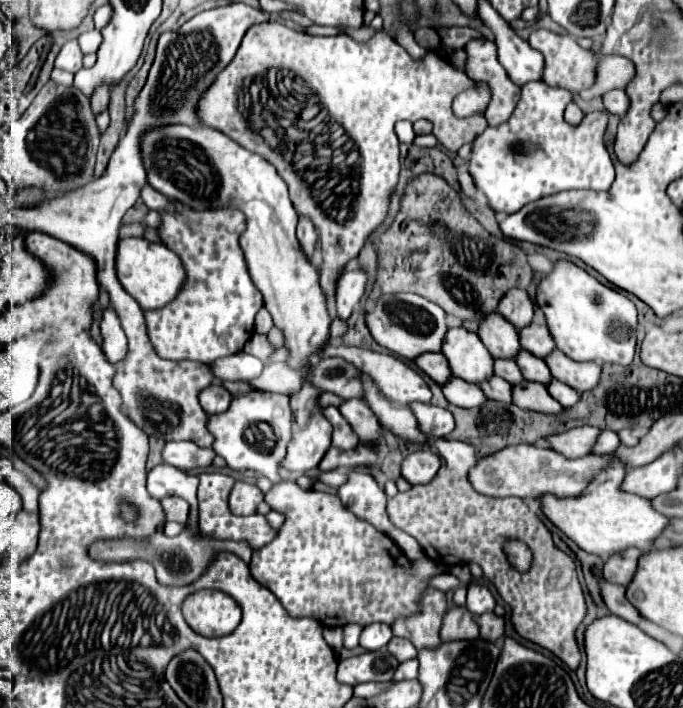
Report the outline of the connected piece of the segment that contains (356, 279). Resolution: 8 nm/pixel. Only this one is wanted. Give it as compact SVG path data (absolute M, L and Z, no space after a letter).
M360 265L346 269L346 273L338 281L338 295L336 295L338 317L348 319L352 315L354 305L360 303L360 299L364 297L366 281L368 281L368 275Z

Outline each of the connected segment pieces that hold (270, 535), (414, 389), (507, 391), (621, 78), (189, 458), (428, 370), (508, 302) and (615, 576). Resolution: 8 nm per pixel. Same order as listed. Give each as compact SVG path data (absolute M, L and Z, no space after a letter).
M202 473L198 475L200 485L198 485L198 509L200 509L200 533L206 539L220 539L220 541L246 541L252 551L260 549L262 545L270 543L276 535L278 529L270 527L268 519L264 515L254 515L254 517L236 517L228 509L228 497L234 486L235 480L222 473Z
M342 344L338 347L330 346L330 357L342 357L346 361L358 365L358 369L368 373L378 383L380 391L398 405L410 405L414 401L420 401L420 403L430 403L432 401L432 391L426 385L426 381L422 379L422 375L416 373L412 367L408 367L398 357L384 355L384 353L374 353L374 351L366 351L366 349L358 349L358 347L344 347Z
M490 377L490 381L484 381L482 385L482 391L486 393L488 399L492 401L500 401L504 405L512 405L512 385L508 381L504 381L502 377Z
M620 55L606 57L598 63L596 85L582 91L580 97L588 101L588 99L594 99L594 97L602 97L604 93L608 93L612 89L626 89L626 85L634 79L634 75L636 75L636 67L630 59L620 57Z
M168 441L162 449L162 459L168 465L174 465L182 471L190 471L194 467L208 467L214 459L212 449L202 449L190 441Z
M426 353L422 357L416 359L416 365L430 377L434 379L438 385L446 385L452 379L452 371L450 365L446 363L446 357L442 357L440 353Z
M512 289L508 297L502 299L502 305L498 305L498 313L502 313L502 317L506 317L506 321L510 321L516 329L524 329L532 323L534 305L526 291Z
M630 549L630 553L622 553L622 557L608 557L608 561L604 563L604 579L608 583L618 583L626 587L636 575L640 557L640 549Z

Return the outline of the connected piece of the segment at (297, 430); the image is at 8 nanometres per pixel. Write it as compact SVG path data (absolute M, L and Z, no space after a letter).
M304 381L304 387L298 393L290 395L290 405L294 413L294 425L292 425L292 441L288 445L286 459L282 461L282 467L288 471L296 473L306 473L314 467L318 467L320 459L324 457L326 449L330 447L330 435L332 435L332 425L322 417L322 407L318 405L318 395L320 391L314 389L308 381Z

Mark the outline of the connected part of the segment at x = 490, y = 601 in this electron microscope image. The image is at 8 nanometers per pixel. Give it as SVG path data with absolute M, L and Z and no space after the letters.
M470 585L470 587L468 587L466 607L468 607L474 615L484 615L484 613L494 611L496 599L494 599L492 591L490 591L486 585Z

